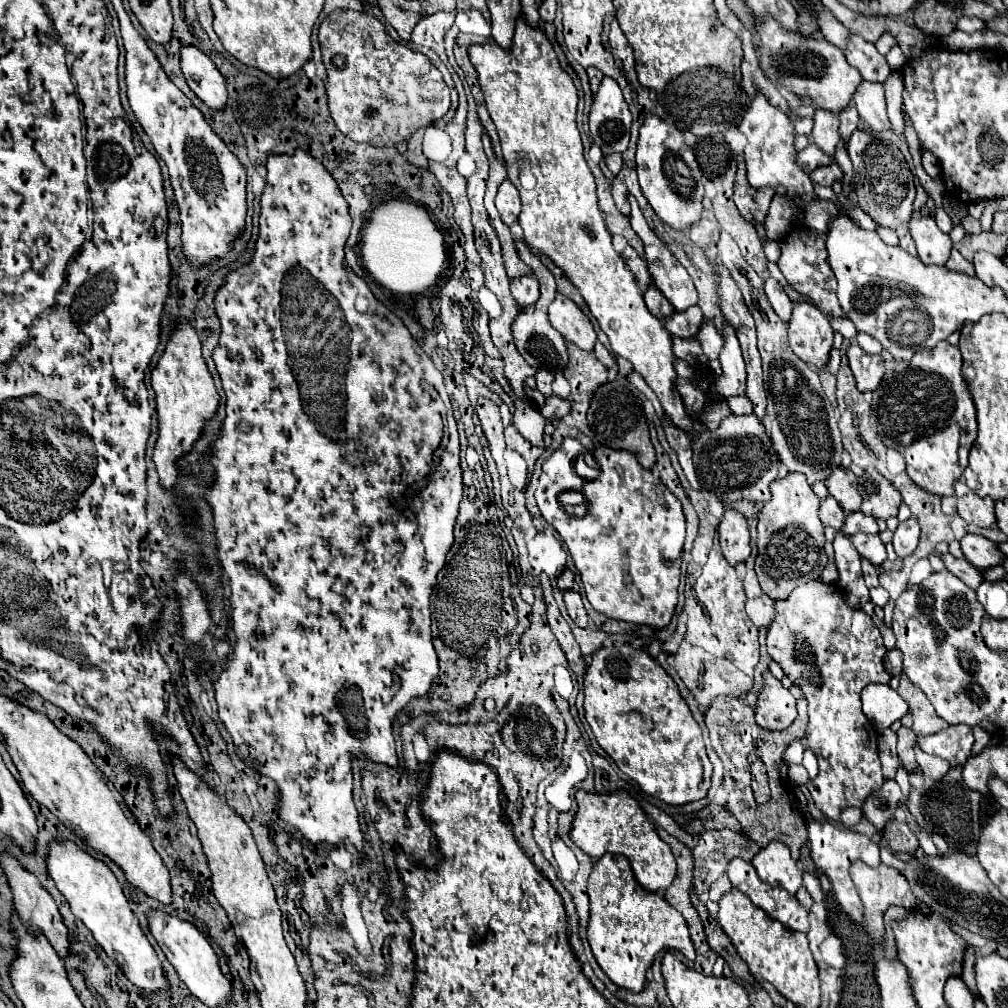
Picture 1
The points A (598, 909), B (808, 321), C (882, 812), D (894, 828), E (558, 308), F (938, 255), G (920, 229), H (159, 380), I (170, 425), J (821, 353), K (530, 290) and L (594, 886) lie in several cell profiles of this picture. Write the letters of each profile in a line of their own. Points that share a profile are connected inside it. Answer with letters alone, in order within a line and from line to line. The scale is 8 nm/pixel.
A L
B J
C
D
E
F G
H I
K

